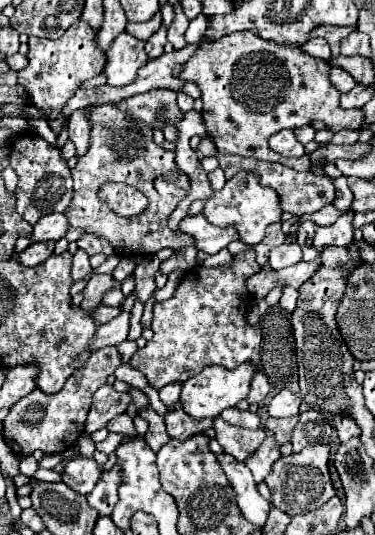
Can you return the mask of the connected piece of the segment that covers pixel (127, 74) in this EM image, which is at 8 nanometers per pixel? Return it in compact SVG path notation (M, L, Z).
M129 33L117 35L111 47L105 51L105 55L107 55L107 65L103 73L107 75L107 83L113 87L125 87L133 83L139 67L147 63L145 41L135 39Z

